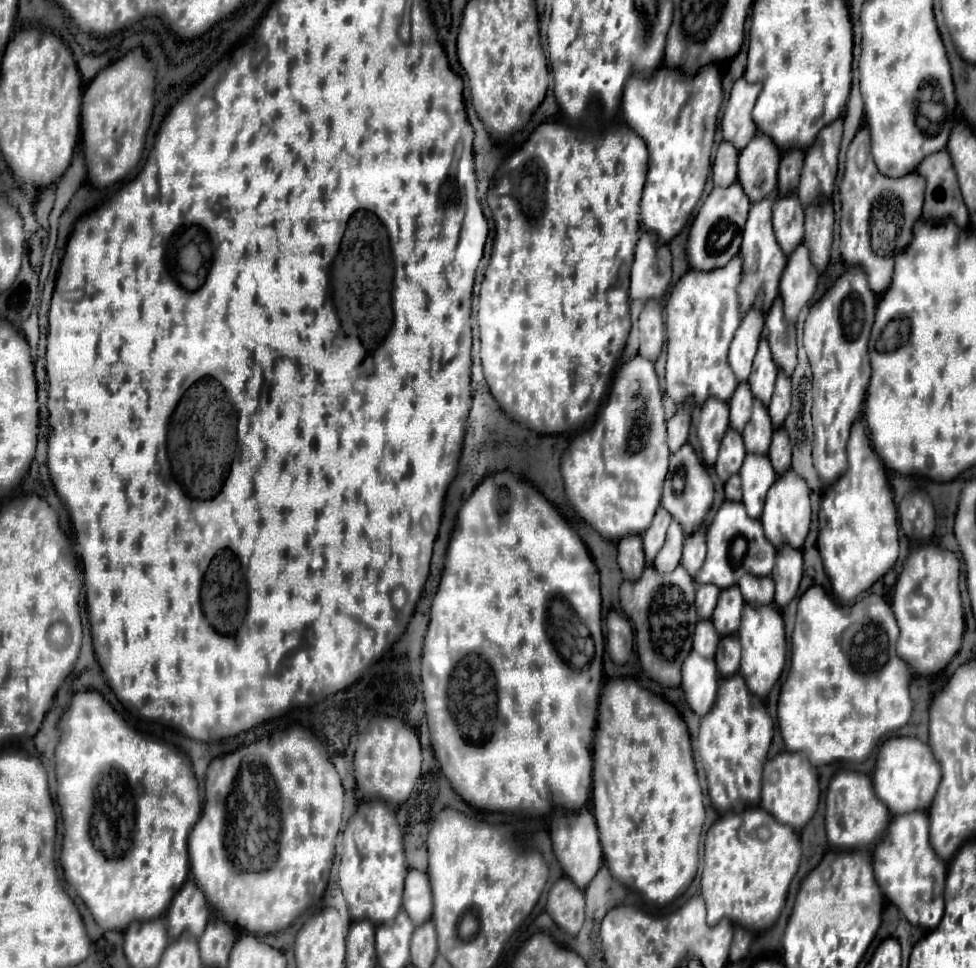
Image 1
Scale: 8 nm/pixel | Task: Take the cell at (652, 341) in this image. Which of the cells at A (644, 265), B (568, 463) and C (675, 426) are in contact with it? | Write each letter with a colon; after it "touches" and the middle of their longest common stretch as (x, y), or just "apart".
A: touches (651, 301)
B: touches (646, 358)
C: apart

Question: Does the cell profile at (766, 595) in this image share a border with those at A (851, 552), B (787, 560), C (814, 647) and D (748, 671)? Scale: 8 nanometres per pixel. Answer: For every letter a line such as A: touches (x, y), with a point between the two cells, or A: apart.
A: apart
B: touches (774, 589)
C: apart
D: touches (758, 606)

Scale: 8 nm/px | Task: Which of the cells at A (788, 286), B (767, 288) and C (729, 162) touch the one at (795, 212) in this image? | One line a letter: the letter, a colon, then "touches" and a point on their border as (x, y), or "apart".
A: touches (794, 249)
B: touches (773, 230)
C: apart

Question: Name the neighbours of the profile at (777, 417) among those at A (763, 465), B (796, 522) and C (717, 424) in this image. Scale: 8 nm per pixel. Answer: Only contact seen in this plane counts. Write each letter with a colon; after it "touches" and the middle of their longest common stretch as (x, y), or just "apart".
A: apart
B: apart
C: apart

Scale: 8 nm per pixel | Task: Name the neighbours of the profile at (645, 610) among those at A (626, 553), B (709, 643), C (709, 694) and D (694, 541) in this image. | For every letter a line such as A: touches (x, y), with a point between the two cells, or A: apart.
A: touches (638, 579)
B: touches (693, 634)
C: touches (681, 667)
D: touches (687, 572)

